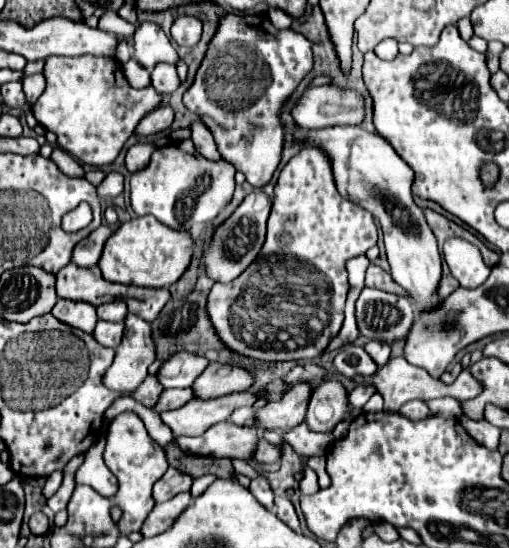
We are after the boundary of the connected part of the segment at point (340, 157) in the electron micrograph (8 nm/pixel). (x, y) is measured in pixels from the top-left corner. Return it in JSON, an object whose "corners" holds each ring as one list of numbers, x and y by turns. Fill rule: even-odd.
{"corners":[[331,126,323,130,295,128,293,142,301,144,303,148,319,148,327,152,331,168,335,170,339,194,345,196,347,192,349,200,379,218,385,234,391,276,403,290,407,290,415,304,415,312,433,312,439,308,443,298,437,296,437,288,443,262,437,250,437,240,425,222,423,210,413,202,411,184,415,174,407,162,399,158,399,154,383,136,367,132,361,126]]}

